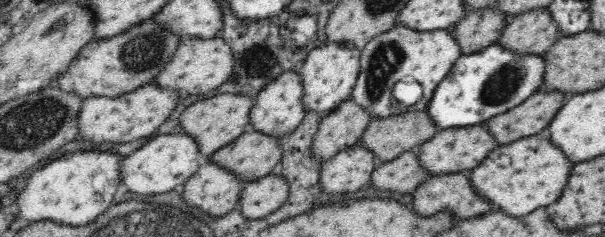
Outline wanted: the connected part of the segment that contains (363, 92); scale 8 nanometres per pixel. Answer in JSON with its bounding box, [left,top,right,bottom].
[352,23,463,118]

